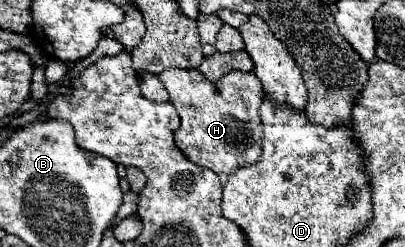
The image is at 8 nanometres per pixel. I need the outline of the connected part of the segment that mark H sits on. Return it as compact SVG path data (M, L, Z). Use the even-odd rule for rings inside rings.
M168 68L160 74L170 102L178 110L182 124L174 132L176 146L184 156L216 174L230 176L234 170L252 166L262 156L262 120L260 104L264 90L252 72L232 70L218 82L210 82L196 68Z

